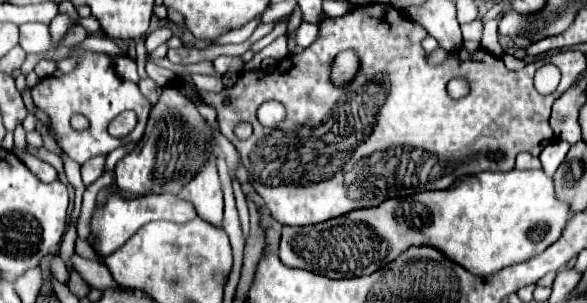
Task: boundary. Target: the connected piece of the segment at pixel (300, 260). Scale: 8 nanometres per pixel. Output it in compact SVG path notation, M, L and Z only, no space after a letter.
M513 169L507 173L485 171L461 177L445 191L417 193L413 203L409 203L409 199L389 199L375 209L357 209L343 217L329 219L325 223L307 227L283 227L279 257L287 267L307 269L311 273L325 275L331 279L349 279L379 271L413 245L433 245L469 273L487 277L509 265L529 261L531 257L545 251L551 243L559 239L569 217L569 205L557 201L553 179L547 177L543 169Z

